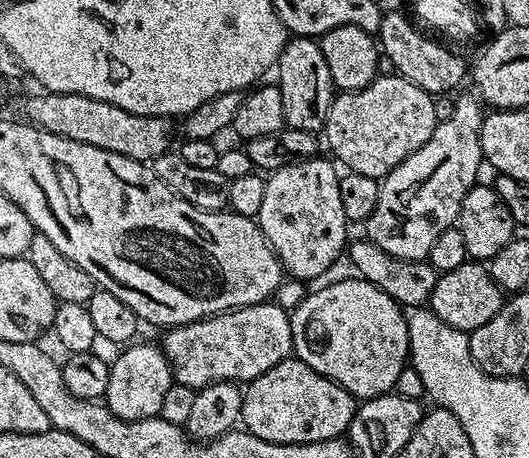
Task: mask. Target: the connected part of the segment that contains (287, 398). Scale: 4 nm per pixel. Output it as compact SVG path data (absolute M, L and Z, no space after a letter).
M288 358L246 385L241 424L257 438L265 438L265 442L325 442L340 439L350 429L356 407L356 397L337 382L317 374L298 358Z

